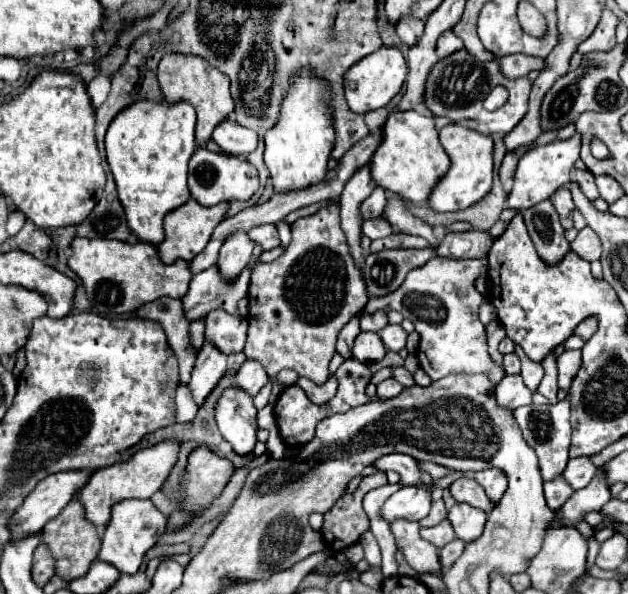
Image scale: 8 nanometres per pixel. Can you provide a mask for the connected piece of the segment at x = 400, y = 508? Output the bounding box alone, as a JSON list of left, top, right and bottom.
[381,486,431,522]

